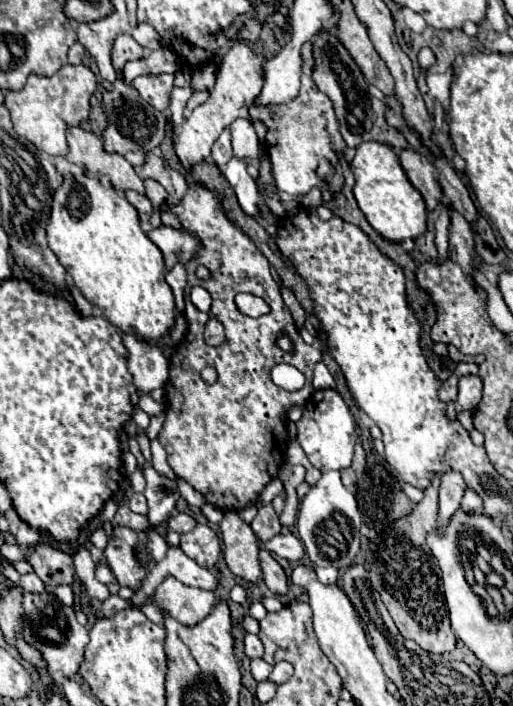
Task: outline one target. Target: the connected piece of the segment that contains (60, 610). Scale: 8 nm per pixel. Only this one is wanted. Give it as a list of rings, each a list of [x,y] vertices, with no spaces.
[[[24,593],[22,607],[26,613],[26,627],[22,637],[42,653],[42,657],[48,663],[48,673],[54,677],[56,675],[74,677],[80,669],[80,663],[84,661],[84,647],[88,645],[90,635],[88,629],[76,621],[72,607],[58,603],[54,595],[46,595],[46,593],[42,595]]]

